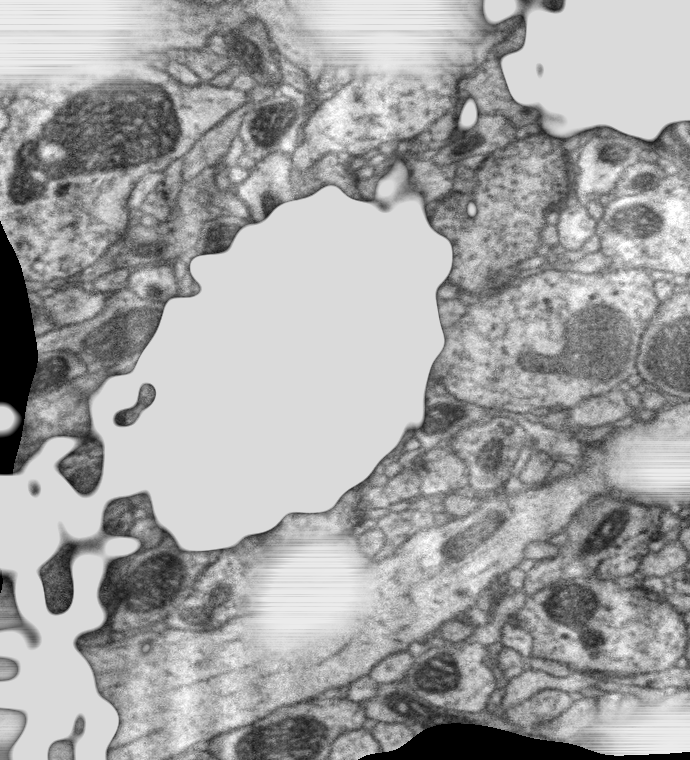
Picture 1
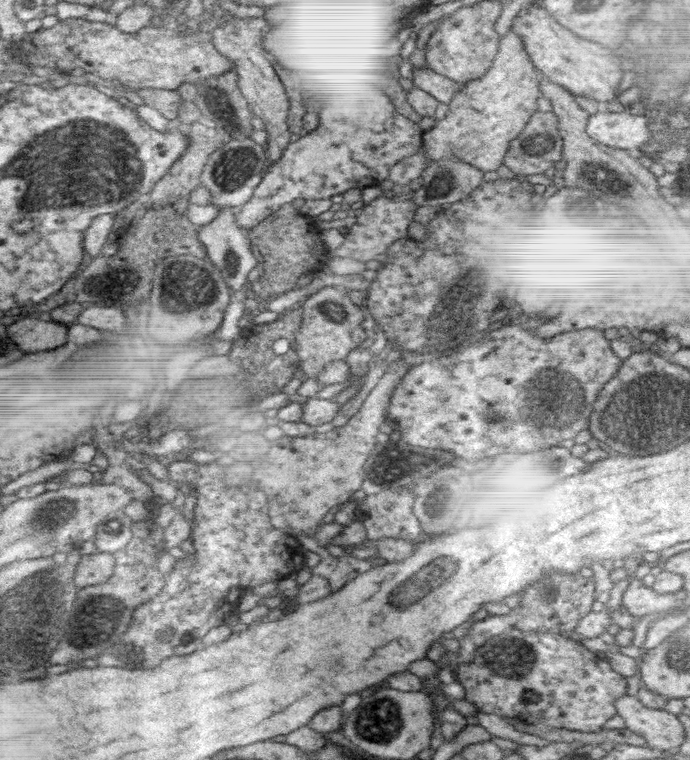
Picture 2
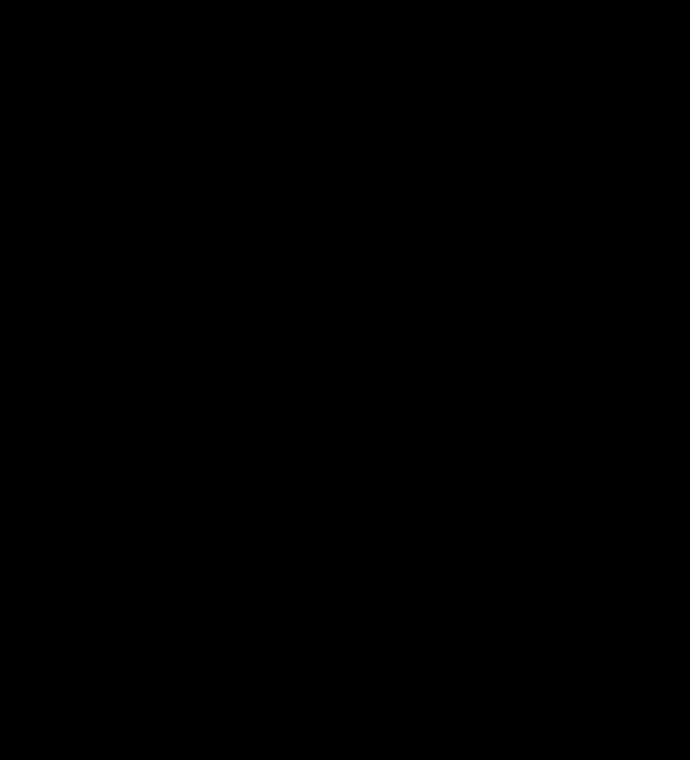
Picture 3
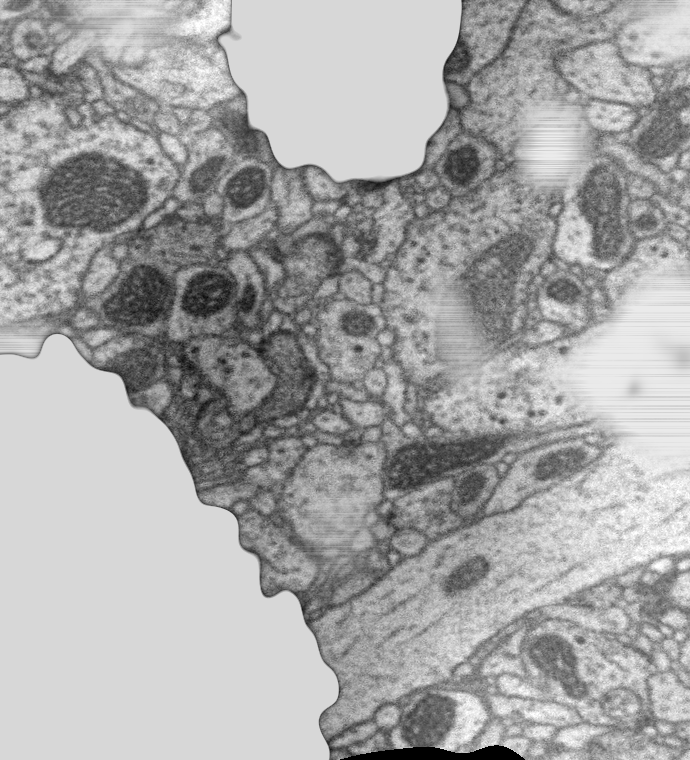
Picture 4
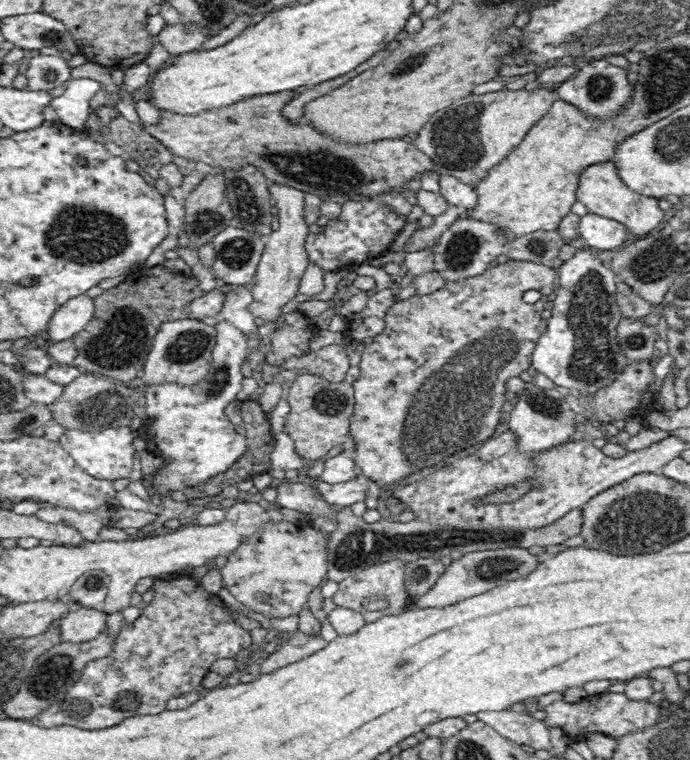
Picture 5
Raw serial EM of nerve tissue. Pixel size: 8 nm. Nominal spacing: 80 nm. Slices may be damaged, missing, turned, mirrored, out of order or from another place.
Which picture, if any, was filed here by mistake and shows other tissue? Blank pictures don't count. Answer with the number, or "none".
none

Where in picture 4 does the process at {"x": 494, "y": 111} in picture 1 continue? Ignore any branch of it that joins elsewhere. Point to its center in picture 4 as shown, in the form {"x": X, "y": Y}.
{"x": 523, "y": 88}

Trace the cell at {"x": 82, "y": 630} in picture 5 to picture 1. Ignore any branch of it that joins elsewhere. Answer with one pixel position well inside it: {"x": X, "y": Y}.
{"x": 146, "y": 534}

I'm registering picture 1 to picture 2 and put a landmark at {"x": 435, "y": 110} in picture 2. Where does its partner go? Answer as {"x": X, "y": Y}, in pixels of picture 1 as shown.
{"x": 471, "y": 59}

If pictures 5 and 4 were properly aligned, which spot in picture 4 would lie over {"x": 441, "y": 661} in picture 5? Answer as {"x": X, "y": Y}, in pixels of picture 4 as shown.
{"x": 509, "y": 564}

